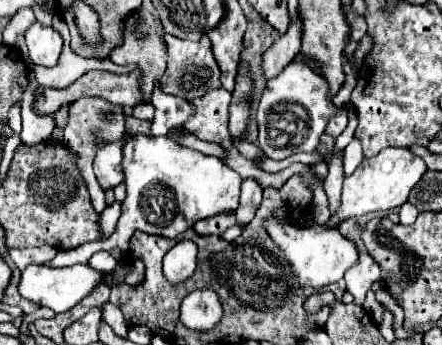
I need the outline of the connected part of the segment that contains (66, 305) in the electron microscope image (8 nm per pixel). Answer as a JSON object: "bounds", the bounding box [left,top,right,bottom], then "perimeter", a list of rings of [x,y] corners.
{"bounds":[19,260,133,314],"perimeter":[[[121,260],[113,272],[97,272],[89,264],[75,264],[75,266],[63,266],[63,268],[51,268],[51,266],[45,266],[45,264],[29,266],[27,270],[21,272],[19,292],[21,292],[23,298],[33,300],[41,306],[47,306],[47,308],[51,308],[59,314],[59,312],[67,312],[75,304],[79,304],[83,298],[87,298],[93,292],[93,288],[97,288],[99,284],[105,284],[107,278],[113,278],[115,284],[123,284],[125,276],[131,268],[133,266],[131,266],[129,260]]]}

